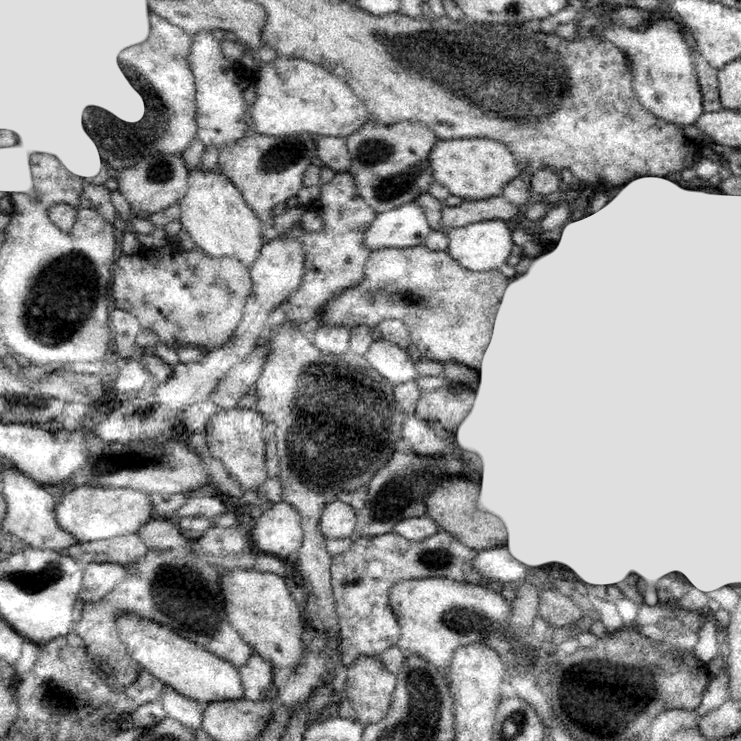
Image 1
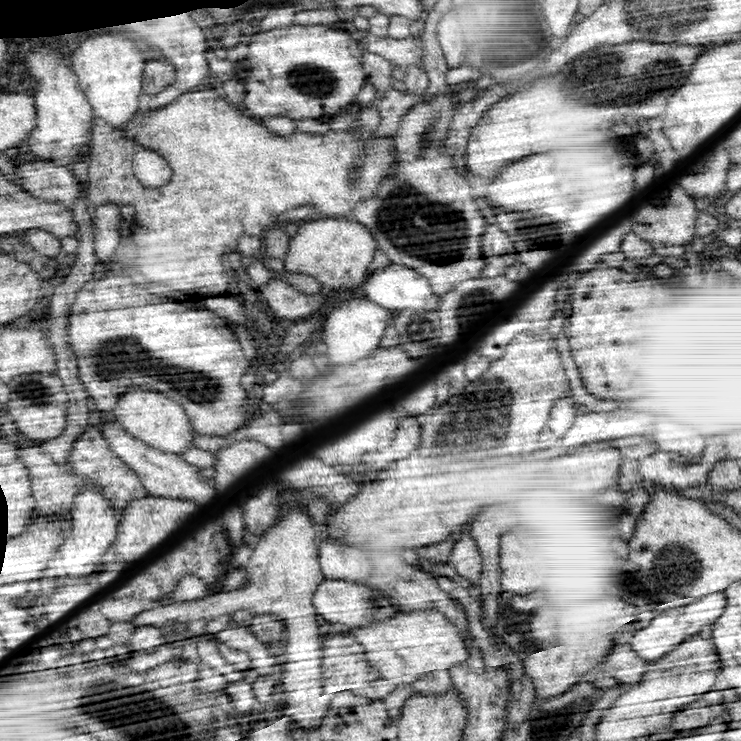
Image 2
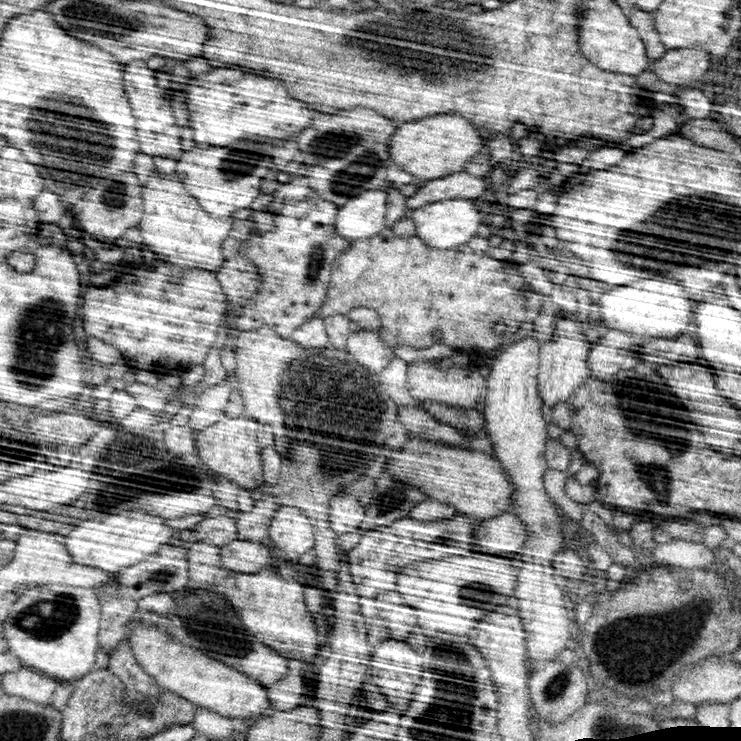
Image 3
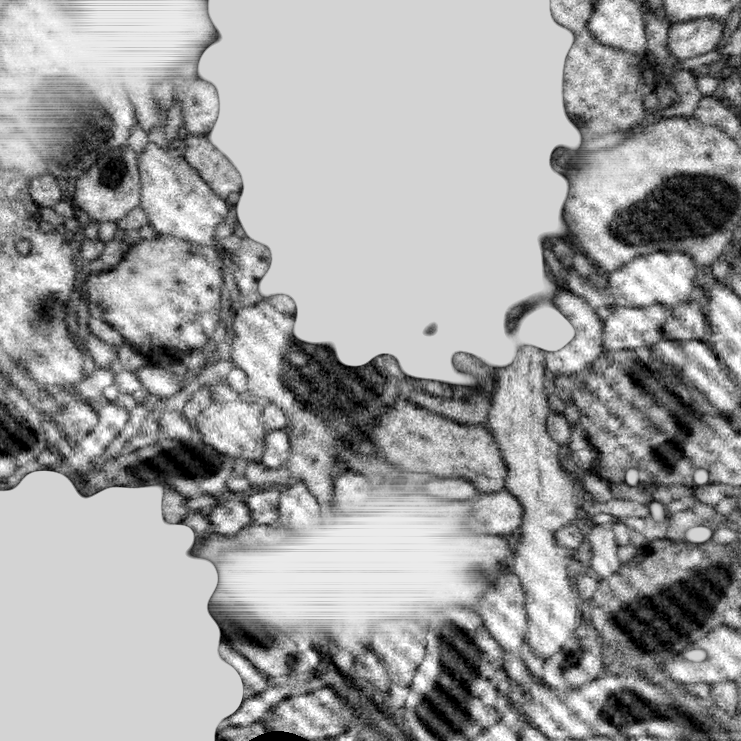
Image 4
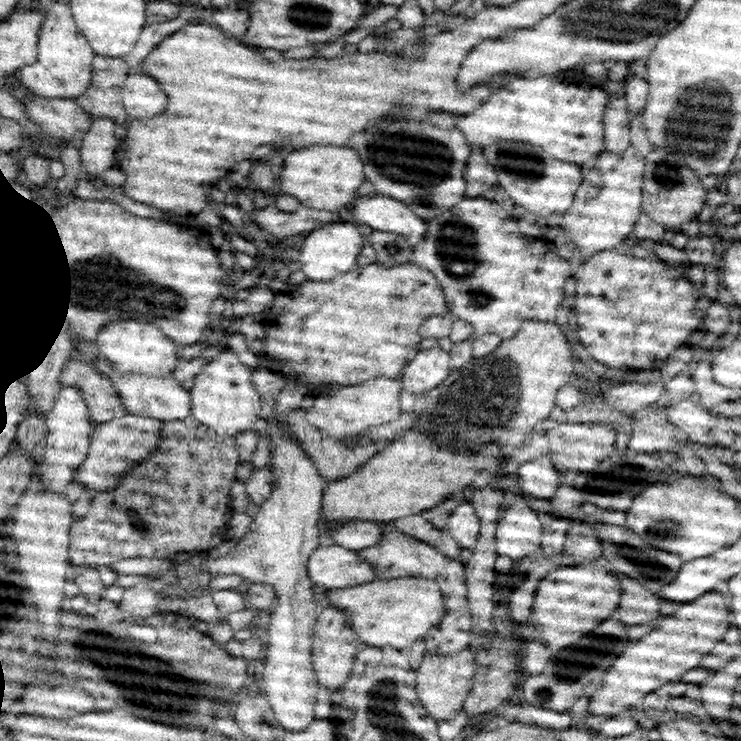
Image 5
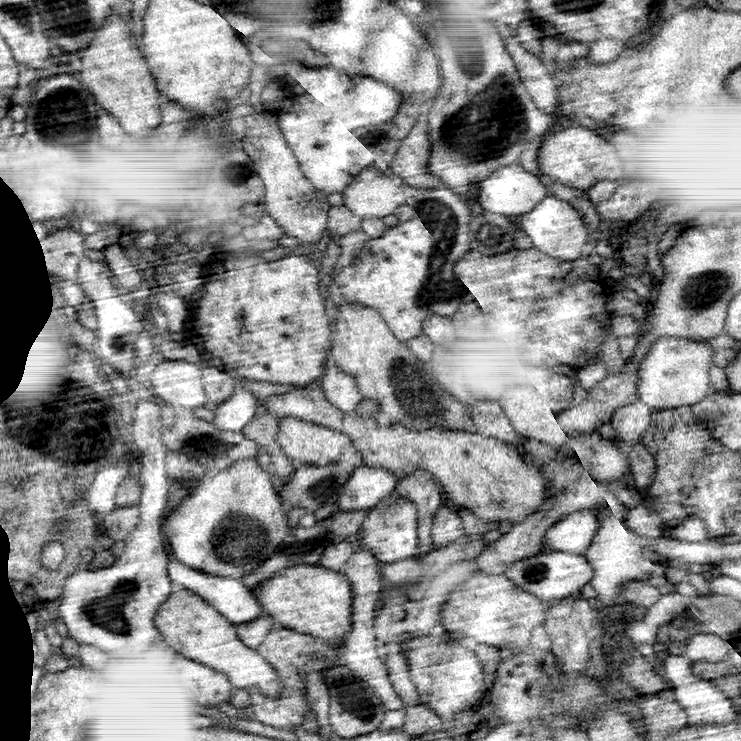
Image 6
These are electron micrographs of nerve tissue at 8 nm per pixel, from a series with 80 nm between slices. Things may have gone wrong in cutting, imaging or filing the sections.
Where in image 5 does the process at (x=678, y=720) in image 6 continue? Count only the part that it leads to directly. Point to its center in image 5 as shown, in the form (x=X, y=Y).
(x=254, y=716)

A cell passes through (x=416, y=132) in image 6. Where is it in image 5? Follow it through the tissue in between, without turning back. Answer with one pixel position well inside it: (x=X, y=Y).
(x=480, y=176)

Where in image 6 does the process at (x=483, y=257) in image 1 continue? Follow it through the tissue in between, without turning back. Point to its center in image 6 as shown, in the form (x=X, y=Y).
(x=555, y=228)

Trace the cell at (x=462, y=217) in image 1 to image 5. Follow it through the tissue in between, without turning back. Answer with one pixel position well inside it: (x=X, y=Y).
(x=302, y=222)

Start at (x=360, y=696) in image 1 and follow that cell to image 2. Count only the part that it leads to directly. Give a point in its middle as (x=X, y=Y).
(x=429, y=731)

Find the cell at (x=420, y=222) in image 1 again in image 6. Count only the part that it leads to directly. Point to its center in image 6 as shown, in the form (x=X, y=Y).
(x=510, y=191)

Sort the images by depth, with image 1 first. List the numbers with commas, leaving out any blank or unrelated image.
1, 3, 4, 5, 2, 6

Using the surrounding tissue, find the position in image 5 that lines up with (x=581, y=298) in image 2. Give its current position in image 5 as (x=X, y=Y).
(x=591, y=271)

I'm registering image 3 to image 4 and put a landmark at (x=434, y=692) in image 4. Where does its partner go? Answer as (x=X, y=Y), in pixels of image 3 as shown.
(x=426, y=709)

